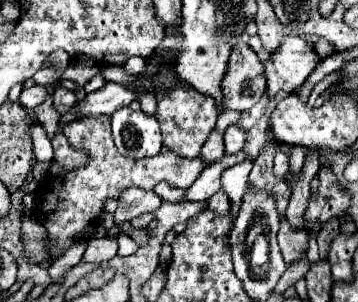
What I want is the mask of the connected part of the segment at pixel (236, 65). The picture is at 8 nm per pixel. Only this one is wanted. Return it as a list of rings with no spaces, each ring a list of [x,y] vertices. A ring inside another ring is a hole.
[[[236,47],[230,55],[228,71],[222,81],[224,109],[248,111],[254,107],[266,91],[264,67],[258,55],[248,47]]]

